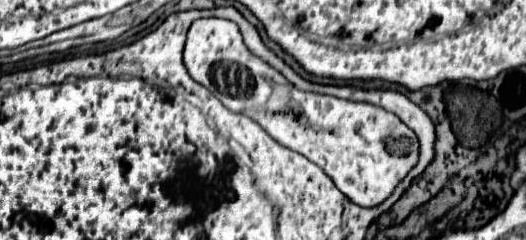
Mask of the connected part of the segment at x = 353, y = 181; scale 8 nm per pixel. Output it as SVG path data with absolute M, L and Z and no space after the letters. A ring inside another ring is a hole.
M197 19L187 33L183 61L189 75L207 87L229 111L247 115L277 143L319 165L333 179L337 189L361 207L373 207L385 201L397 181L401 181L417 161L417 137L397 115L371 103L321 93L303 93L295 87L289 91L289 81L275 67L247 49L239 27L233 21ZM239 75L247 81L239 81ZM277 89L283 89L281 97L273 95ZM303 113L307 121L303 121Z

